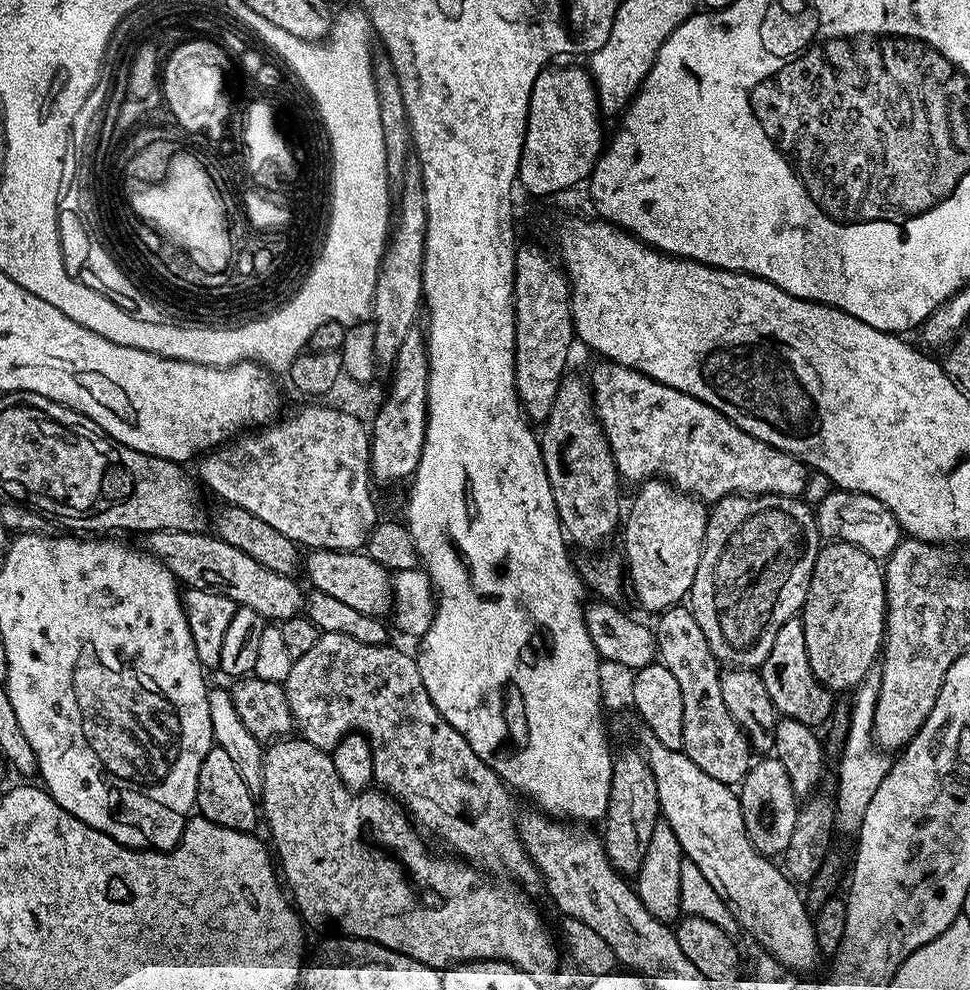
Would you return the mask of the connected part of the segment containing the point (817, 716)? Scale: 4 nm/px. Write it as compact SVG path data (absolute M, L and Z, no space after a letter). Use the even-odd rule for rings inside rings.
M799 619L787 620L782 630L778 630L774 638L774 646L758 671L762 682L766 682L766 694L770 694L776 711L781 717L813 726L819 726L823 720L825 723L831 717L834 711L833 693L820 684L818 678L814 678L814 670L810 670L804 625Z

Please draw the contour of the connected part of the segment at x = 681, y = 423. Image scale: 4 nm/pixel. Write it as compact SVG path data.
M596 362L592 368L592 380L590 387L592 390L592 402L596 410L596 419L600 421L600 426L604 430L604 437L608 440L608 448L612 452L612 457L616 463L616 470L625 481L636 480L643 482L653 478L663 478L672 485L673 488L679 488L681 492L687 492L690 496L695 496L697 500L705 502L715 502L733 494L743 494L745 496L795 496L803 497L804 488L807 486L810 469L808 465L803 464L796 456L786 454L750 434L746 434L738 426L734 426L718 410L714 410L706 402L686 394L682 390L674 390L646 374L642 374L633 368L627 368L621 364L611 362Z

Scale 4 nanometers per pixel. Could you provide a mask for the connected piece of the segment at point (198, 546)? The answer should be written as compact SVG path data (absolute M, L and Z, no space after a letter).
M150 532L143 537L143 547L147 552L162 561L174 573L177 581L188 588L206 590L210 594L218 594L230 598L241 608L258 610L265 621L279 622L301 615L305 593L293 577L274 574L274 570L266 570L254 558L242 554L242 550L230 546L230 542L222 542L215 534L202 532Z

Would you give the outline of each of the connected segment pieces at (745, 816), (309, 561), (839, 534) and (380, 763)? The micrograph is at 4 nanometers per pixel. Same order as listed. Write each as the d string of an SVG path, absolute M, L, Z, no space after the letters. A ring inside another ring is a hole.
M775 758L757 759L740 781L738 795L742 822L746 822L746 834L754 850L769 858L779 857L790 842L790 834L794 834L798 811L798 797L782 762Z
M318 548L309 551L302 560L303 575L308 575L311 587L322 594L330 594L330 598L339 598L345 604L362 614L383 617L392 607L392 576L388 569L382 567L374 558L370 558L363 551L335 552L329 548Z
M833 490L824 501L815 505L814 511L821 537L832 542L858 546L878 561L887 561L888 555L900 545L900 523L894 514L890 514L890 510L886 510L886 506L882 506L882 502L878 502L878 498L870 494Z
M321 632L318 642L314 642L314 647L311 648L307 654L302 654L302 658L292 661L290 674L283 682L284 693L286 694L288 705L292 711L295 731L299 733L306 742L310 742L314 746L325 750L333 749L348 733L359 732L368 740L370 750L373 752L373 781L375 781L387 795L391 796L393 800L399 802L409 817L411 817L425 833L433 832L438 839L445 840L445 842L453 848L451 851L455 853L459 859L475 866L477 869L483 870L485 873L495 874L497 877L509 876L510 879L517 880L517 882L512 881L517 885L532 884L535 880L537 883L538 869L536 865L533 864L532 859L528 857L528 852L524 849L524 843L520 841L518 816L515 811L512 813L512 802L508 798L508 795L510 795L509 789L506 787L504 781L500 779L497 772L490 770L490 766L486 766L486 762L482 762L482 758L478 758L478 754L474 754L474 750L470 750L470 742L466 742L466 738L462 738L462 734L458 734L458 730L454 730L454 726L450 726L450 722L446 722L446 718L442 718L442 714L438 714L438 710L434 706L434 702L422 682L422 674L418 670L415 659L413 659L411 655L407 656L406 653L399 652L398 649L392 647L393 646L385 646L382 644L378 646L366 646L366 642L354 642L354 638L350 638L346 634Z

